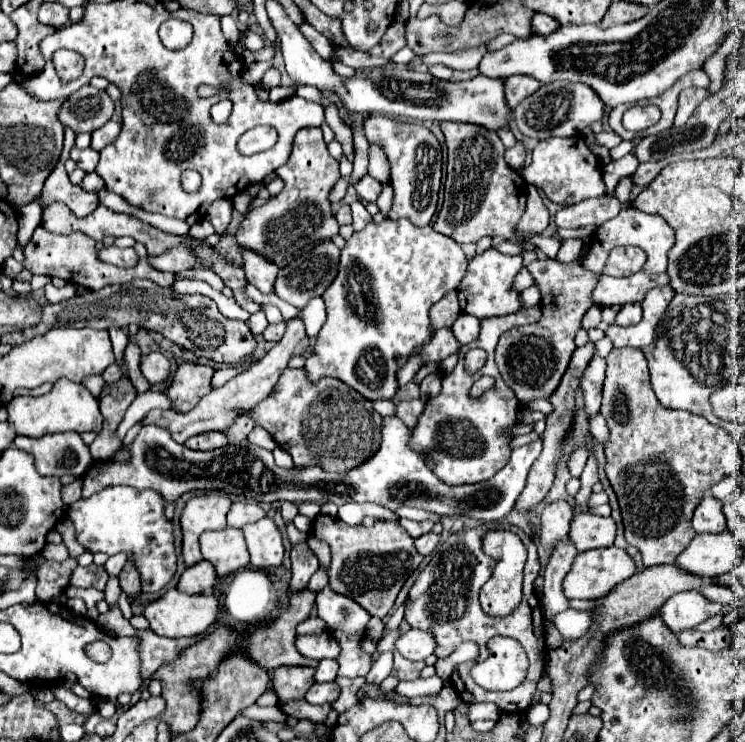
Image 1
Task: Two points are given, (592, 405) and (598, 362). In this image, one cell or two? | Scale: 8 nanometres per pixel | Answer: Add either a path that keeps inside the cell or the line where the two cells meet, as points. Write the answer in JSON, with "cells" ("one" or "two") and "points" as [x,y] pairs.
{"cells":"one","points":[[594,391]]}

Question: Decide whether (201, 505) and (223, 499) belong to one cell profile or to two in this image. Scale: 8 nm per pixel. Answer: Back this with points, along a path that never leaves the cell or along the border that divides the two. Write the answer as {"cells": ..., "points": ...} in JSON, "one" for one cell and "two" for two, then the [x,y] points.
{"cells":"one","points":[[212,501]]}

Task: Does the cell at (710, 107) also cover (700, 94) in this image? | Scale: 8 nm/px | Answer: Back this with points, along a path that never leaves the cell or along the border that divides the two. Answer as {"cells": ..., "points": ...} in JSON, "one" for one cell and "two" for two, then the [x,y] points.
{"cells":"two","points":[[673,124],[676,127],[686,124],[687,120],[693,115],[693,112],[699,107],[699,104],[710,95]]}

